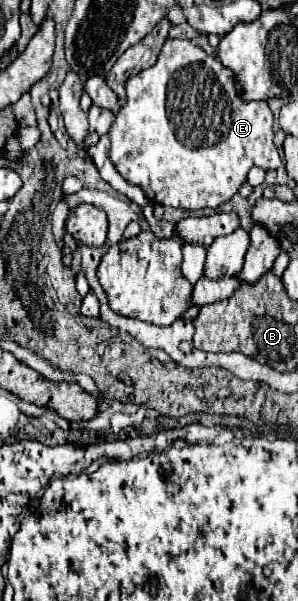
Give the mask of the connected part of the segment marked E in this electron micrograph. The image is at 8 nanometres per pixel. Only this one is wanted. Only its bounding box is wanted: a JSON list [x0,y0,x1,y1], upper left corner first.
[110,39,282,209]

